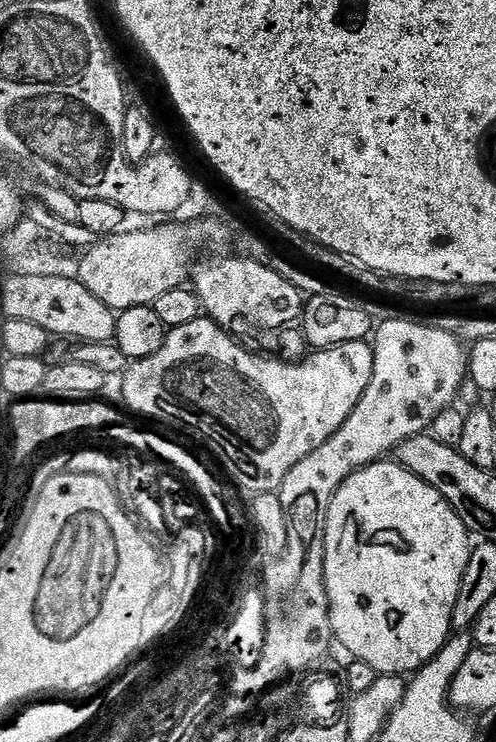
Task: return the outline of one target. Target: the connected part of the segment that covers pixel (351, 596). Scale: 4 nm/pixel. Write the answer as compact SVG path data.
M377 462L367 464L360 468L334 494L330 502L330 510L326 518L326 554L324 555L324 581L326 582L326 594L330 606L330 622L332 623L332 634L337 645L340 644L349 652L351 659L361 660L367 666L372 666L381 676L403 676L415 674L430 663L442 649L449 643L450 634L453 635L452 615L454 614L454 602L458 602L458 590L462 586L464 571L468 565L468 559L472 553L473 545L468 544L470 533L460 516L449 506L446 498L434 490L422 478L410 474L403 466L395 462Z

